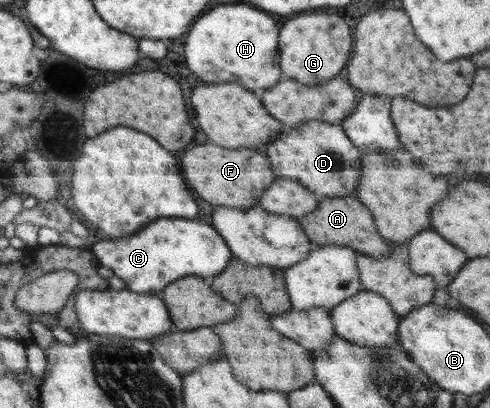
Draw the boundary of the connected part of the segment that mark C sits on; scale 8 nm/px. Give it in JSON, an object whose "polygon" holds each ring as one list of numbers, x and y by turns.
{"polygon":[[170,217,150,222,124,238,99,239,90,251,97,256,101,267,122,278,132,292,152,295,159,294,168,284,184,276,210,280,218,276,234,257,212,224,199,219]]}

